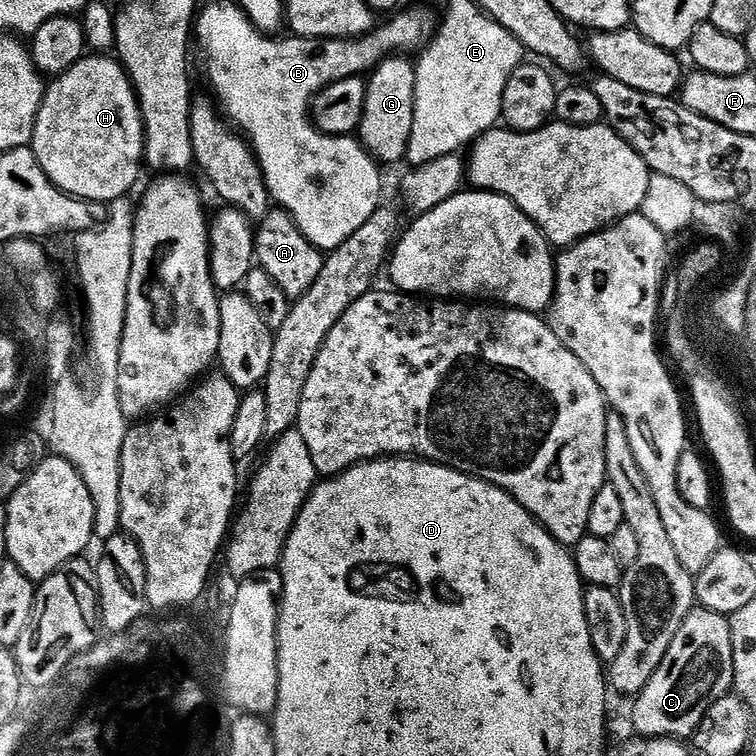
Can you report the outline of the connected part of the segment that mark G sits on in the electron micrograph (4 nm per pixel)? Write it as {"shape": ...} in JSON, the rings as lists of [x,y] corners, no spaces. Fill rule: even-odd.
{"shape":[[[395,54],[381,60],[371,69],[372,80],[367,81],[366,106],[364,117],[358,129],[358,139],[369,154],[381,165],[396,164],[403,161],[408,154],[408,143],[410,142],[410,130],[414,130],[414,98],[416,97],[416,65],[403,55]]]}

